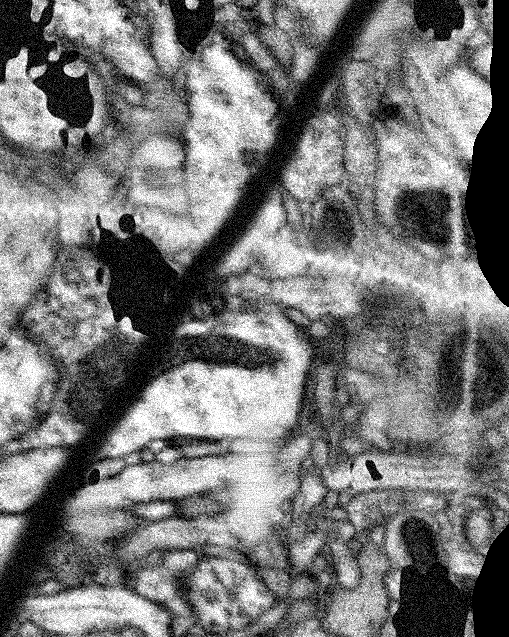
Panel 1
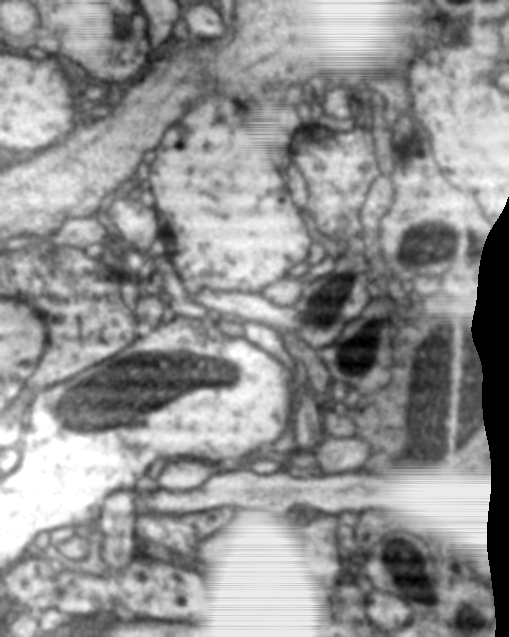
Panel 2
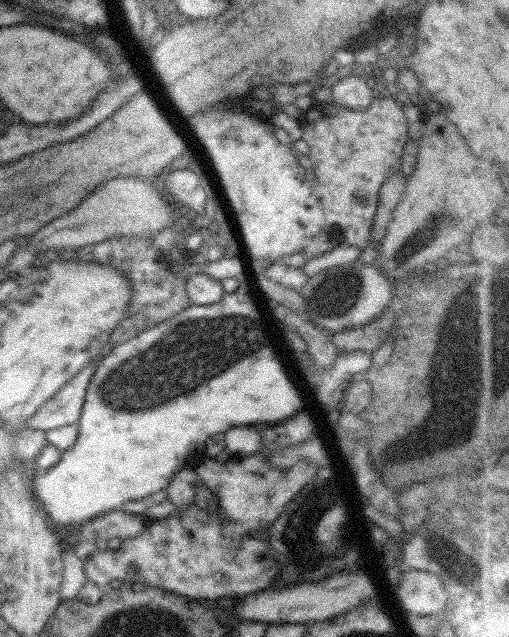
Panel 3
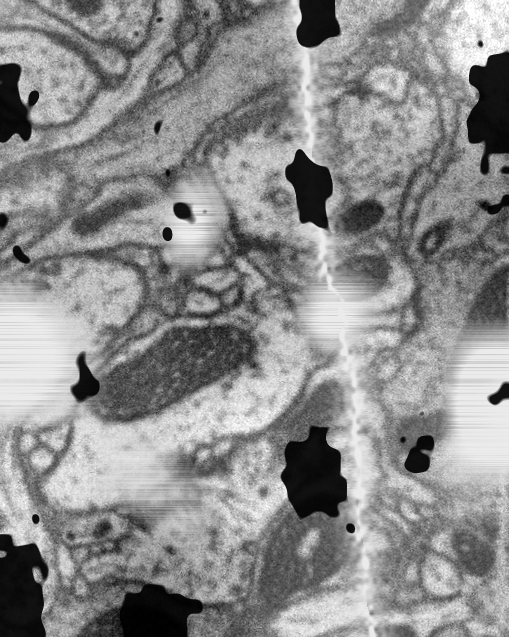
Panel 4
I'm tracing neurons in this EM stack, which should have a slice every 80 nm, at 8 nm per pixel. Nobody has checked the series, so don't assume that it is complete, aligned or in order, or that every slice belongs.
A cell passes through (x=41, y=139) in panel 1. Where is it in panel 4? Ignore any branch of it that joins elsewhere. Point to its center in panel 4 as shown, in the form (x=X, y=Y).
(x=41, y=77)

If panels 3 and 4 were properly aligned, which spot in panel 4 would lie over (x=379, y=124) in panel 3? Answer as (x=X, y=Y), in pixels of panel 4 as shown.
(x=412, y=108)

